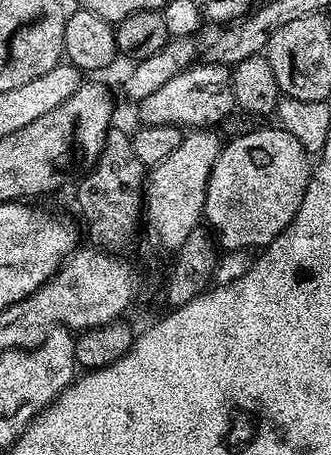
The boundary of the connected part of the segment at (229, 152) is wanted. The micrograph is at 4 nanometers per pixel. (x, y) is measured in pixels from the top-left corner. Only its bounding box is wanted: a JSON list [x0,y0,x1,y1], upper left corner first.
[204,126,311,252]

